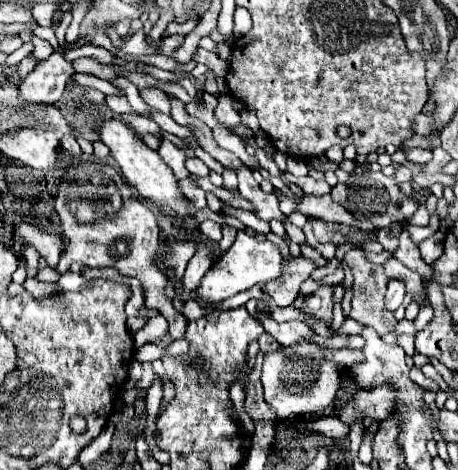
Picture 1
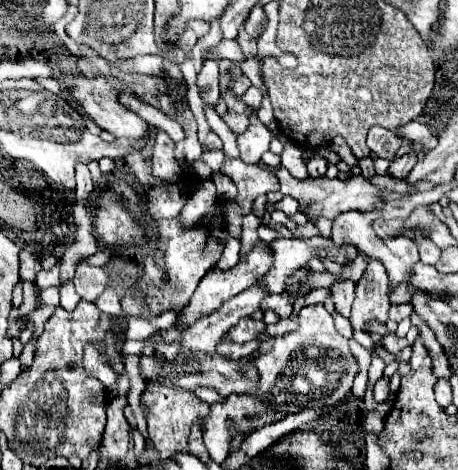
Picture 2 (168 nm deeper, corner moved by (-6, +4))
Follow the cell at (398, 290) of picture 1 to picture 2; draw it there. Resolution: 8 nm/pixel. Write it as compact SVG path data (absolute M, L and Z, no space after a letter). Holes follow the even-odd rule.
M394 304L392 308L390 308L390 320L394 320L394 322L400 322L400 320L404 320L404 318L408 318L412 314L412 304Z

